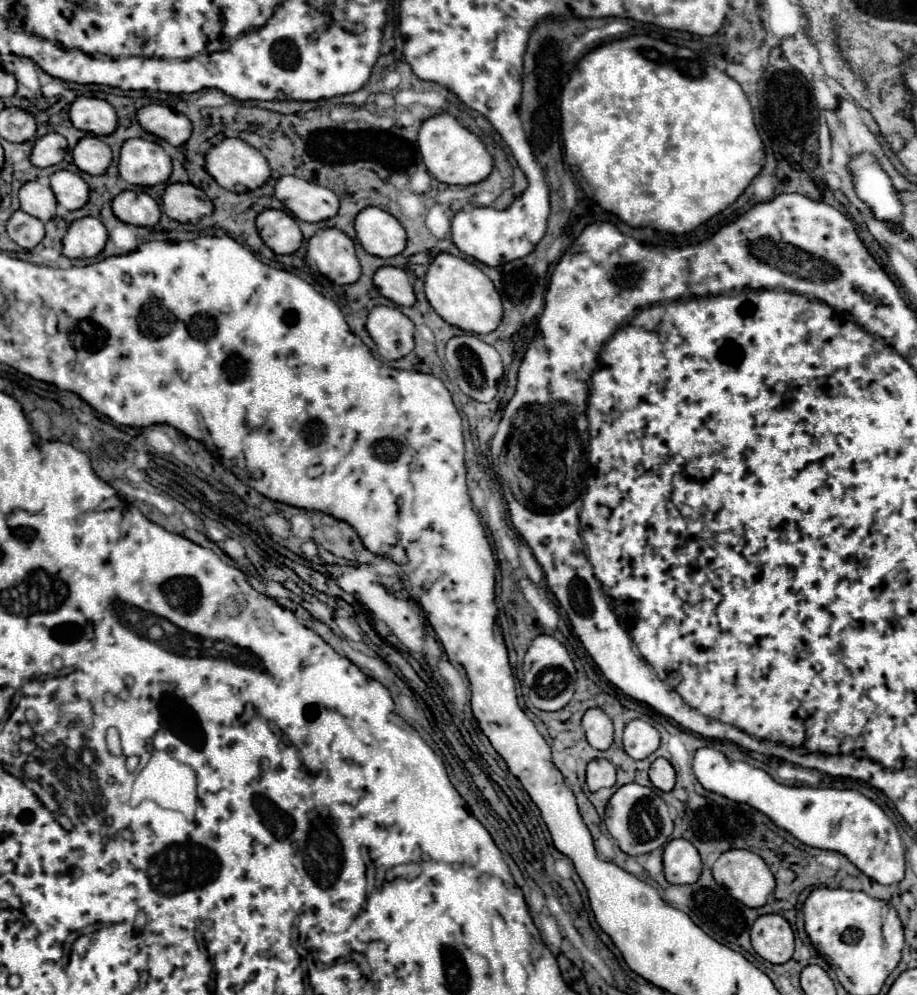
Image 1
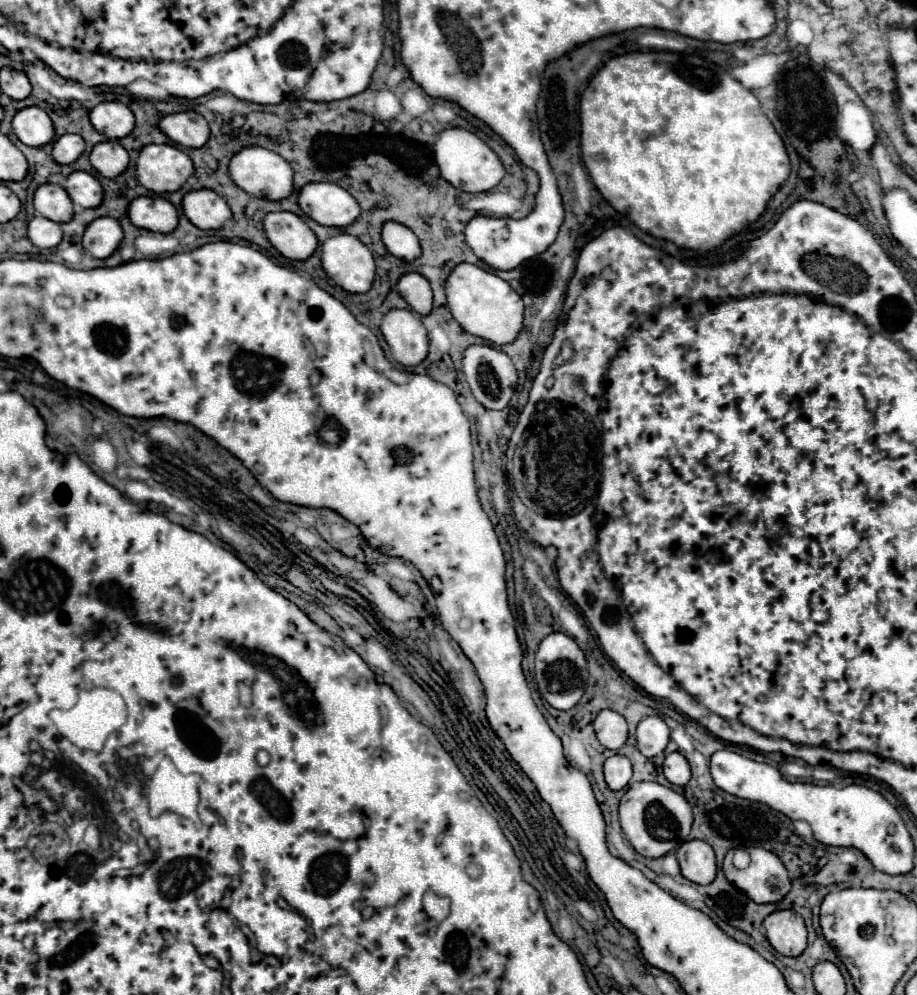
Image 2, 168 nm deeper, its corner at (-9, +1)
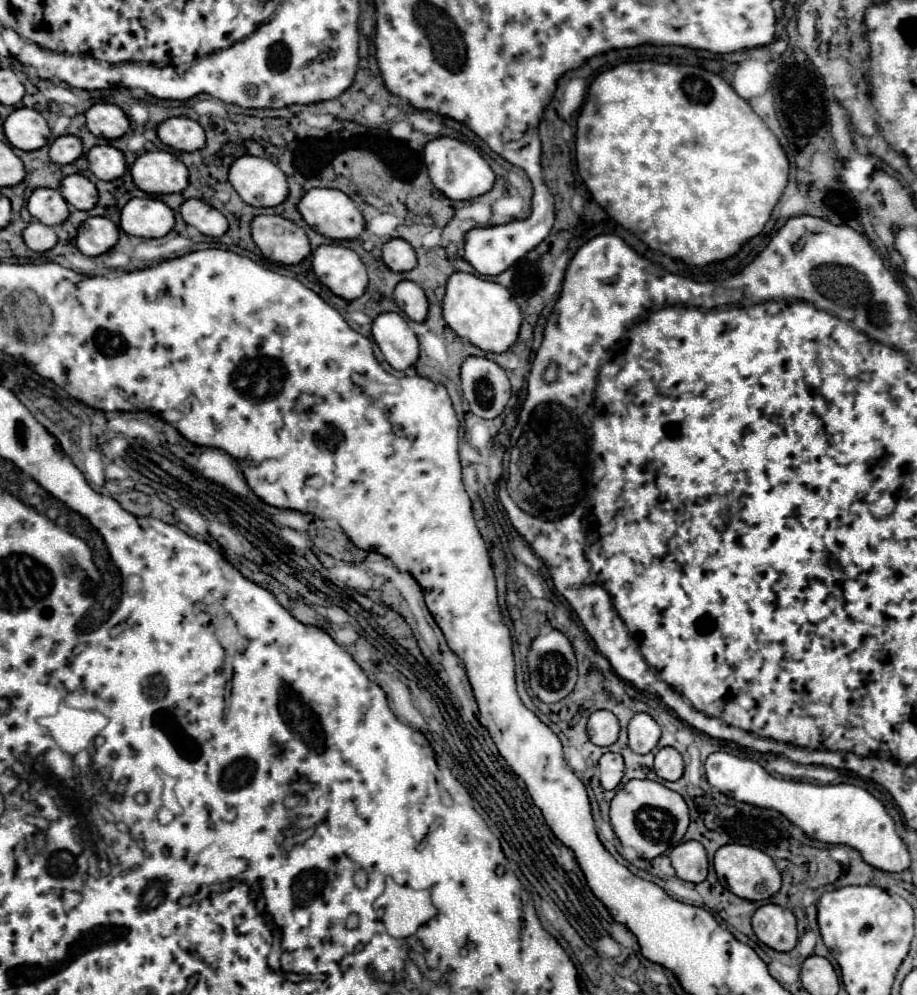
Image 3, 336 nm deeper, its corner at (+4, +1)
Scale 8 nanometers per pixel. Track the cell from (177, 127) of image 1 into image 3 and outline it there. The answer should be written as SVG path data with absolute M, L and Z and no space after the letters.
M171 117L159 125L159 139L175 151L199 151L205 147L203 127L187 117Z

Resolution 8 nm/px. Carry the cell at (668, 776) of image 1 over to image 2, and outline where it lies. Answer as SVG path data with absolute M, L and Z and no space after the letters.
M670 753L664 759L664 777L672 785L686 785L690 781L690 765L680 753Z

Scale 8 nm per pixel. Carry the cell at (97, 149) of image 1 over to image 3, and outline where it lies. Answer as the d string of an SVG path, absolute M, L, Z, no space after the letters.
M97 145L89 151L87 159L91 161L91 171L97 179L103 181L113 181L117 177L121 177L127 171L127 163L125 163L125 155L111 147L111 145Z

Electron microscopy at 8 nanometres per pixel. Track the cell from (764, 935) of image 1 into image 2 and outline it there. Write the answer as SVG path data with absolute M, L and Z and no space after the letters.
M774 911L764 919L764 927L766 939L778 953L786 957L798 957L806 949L804 919L796 911Z

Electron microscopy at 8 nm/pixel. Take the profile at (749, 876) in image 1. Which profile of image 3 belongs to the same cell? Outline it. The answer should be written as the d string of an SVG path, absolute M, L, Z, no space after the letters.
M739 843L723 845L715 853L713 865L715 865L719 881L731 893L735 893L737 897L743 897L743 899L749 899L749 901L767 901L781 887L781 873L777 871L773 859L767 853L763 853L763 851L755 849L755 847L749 847L749 845L739 845Z

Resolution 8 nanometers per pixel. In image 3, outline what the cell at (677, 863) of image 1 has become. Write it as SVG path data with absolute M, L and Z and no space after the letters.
M685 841L679 843L671 851L671 863L677 871L677 877L689 883L701 883L707 879L709 859L705 853L705 847L699 841Z

